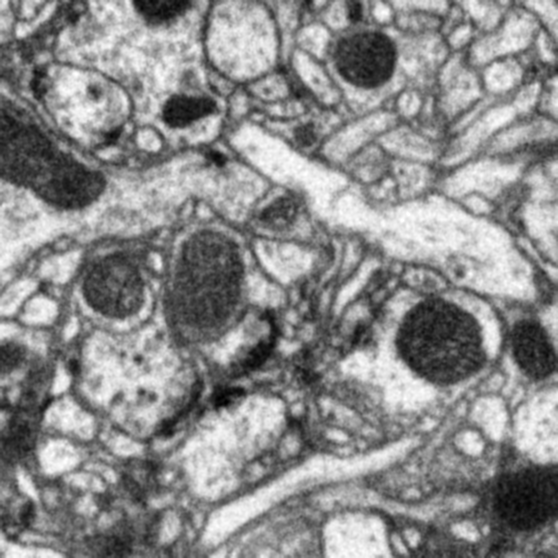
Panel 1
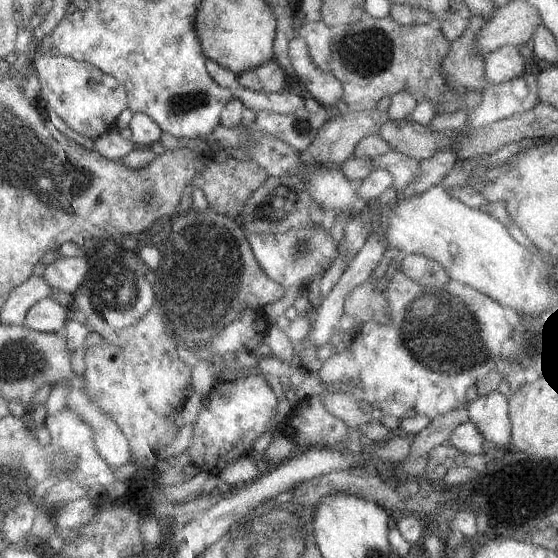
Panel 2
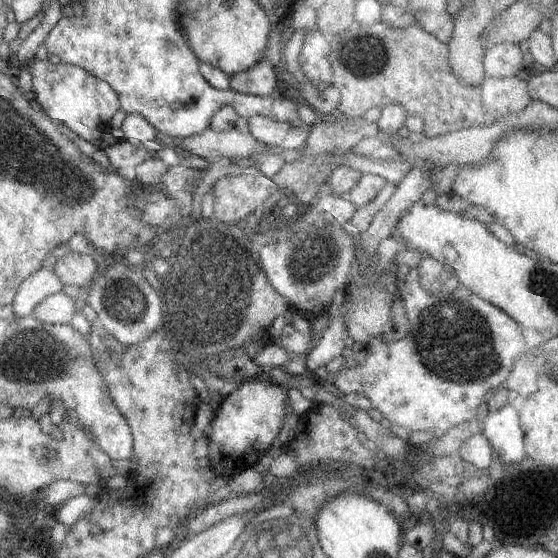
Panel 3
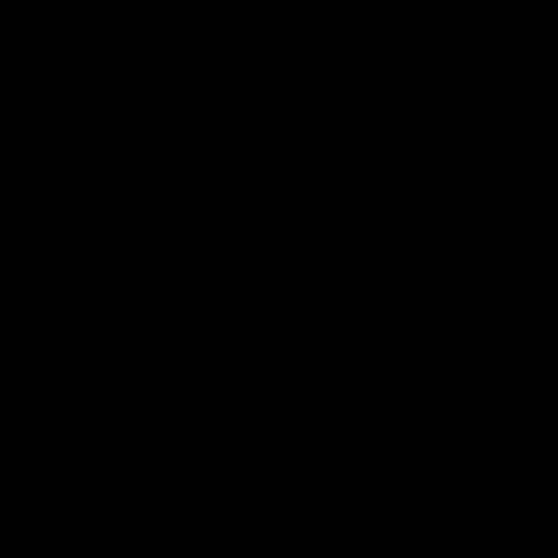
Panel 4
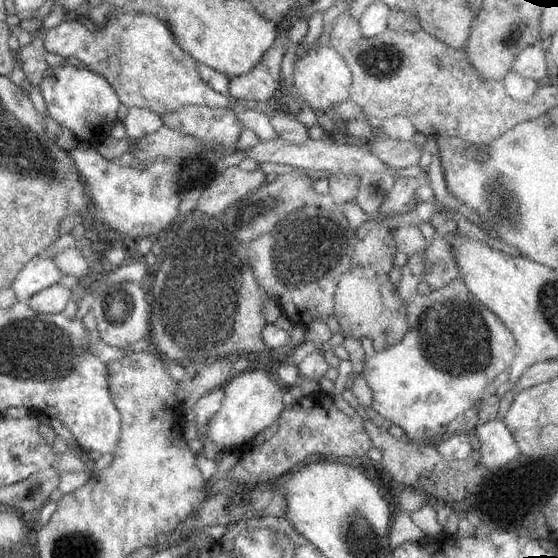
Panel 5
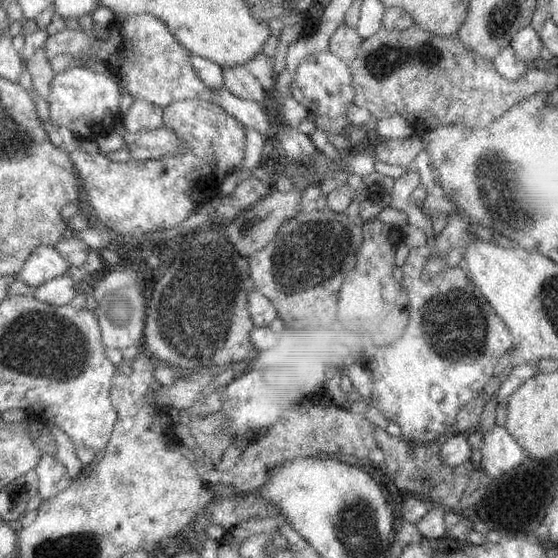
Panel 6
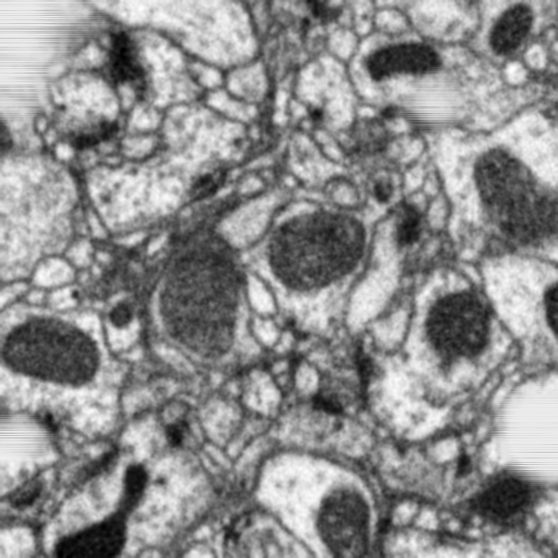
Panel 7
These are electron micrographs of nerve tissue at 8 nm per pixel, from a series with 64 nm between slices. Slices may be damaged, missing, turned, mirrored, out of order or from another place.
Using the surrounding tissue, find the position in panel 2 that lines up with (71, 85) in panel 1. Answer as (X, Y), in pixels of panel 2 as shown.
(69, 78)

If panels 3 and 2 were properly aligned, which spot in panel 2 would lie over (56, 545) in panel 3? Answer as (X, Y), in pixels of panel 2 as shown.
(50, 549)

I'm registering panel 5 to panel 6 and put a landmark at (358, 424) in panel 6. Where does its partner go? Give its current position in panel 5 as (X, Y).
(356, 425)

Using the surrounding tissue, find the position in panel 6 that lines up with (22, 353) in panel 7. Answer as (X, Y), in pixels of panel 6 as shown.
(22, 348)

